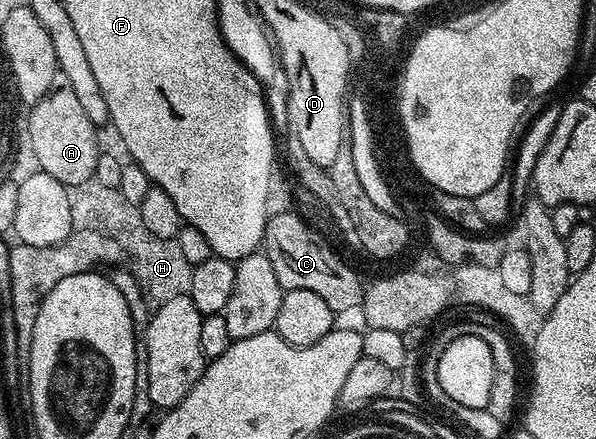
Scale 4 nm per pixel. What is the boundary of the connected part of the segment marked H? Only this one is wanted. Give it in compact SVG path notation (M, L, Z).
M93 178L75 185L69 191L68 197L73 229L77 232L98 230L98 234L106 234L106 238L114 238L114 242L122 246L130 264L132 260L131 271L149 301L163 302L170 298L188 295L193 264L186 262L186 257L183 256L182 250L178 250L175 240L154 238L154 234L146 230L139 207L126 202L119 188L102 186L102 182Z

